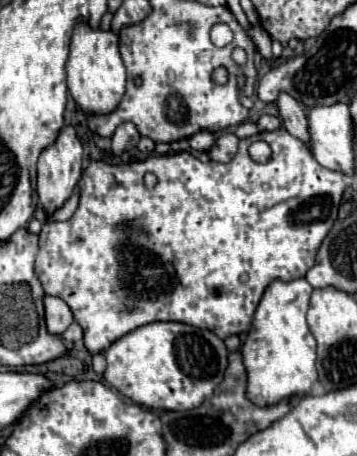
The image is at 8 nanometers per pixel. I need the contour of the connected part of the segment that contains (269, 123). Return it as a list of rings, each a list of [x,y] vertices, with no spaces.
[[[262,115],[258,119],[258,131],[276,131],[276,129],[282,129],[282,121],[278,117]]]

